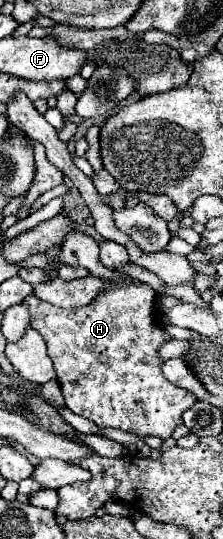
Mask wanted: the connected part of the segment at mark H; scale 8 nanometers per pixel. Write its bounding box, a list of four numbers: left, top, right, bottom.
[24,286,196,440]

